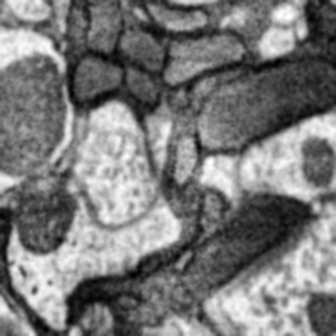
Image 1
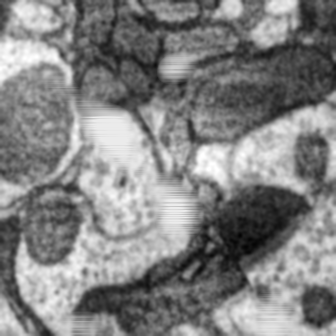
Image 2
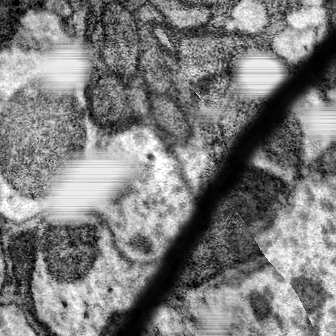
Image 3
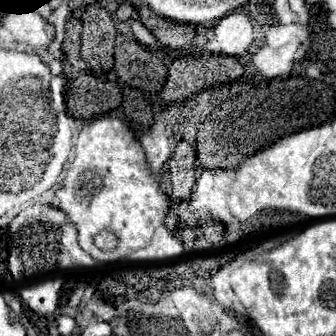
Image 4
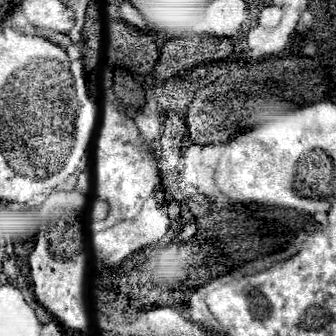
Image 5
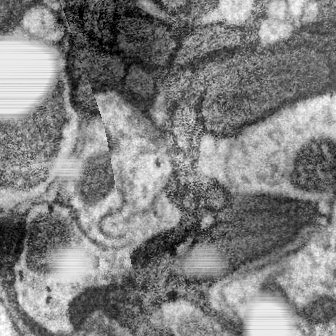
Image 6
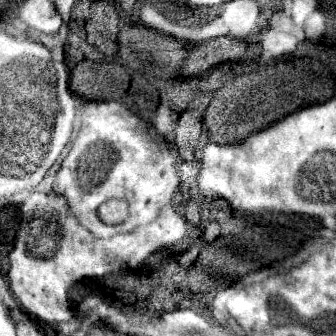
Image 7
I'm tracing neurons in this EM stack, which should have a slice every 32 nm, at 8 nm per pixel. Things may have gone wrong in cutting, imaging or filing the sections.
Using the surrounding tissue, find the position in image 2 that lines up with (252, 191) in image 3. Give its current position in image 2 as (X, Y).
(276, 212)

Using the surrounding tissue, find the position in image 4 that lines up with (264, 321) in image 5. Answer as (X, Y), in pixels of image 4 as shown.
(284, 299)

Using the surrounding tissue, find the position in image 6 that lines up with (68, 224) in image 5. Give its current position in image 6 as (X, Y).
(51, 233)

